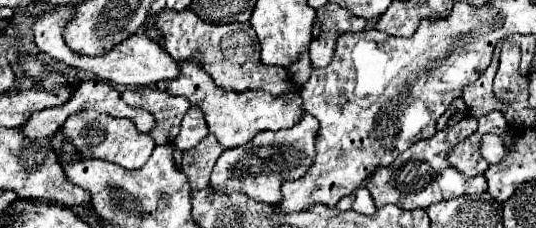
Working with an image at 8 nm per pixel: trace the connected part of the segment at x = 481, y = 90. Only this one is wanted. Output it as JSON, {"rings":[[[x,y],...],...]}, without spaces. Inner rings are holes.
{"rings":[[[498,51],[494,53],[492,57],[492,63],[488,65],[488,69],[484,71],[484,75],[476,81],[476,83],[470,83],[464,93],[462,93],[462,99],[466,101],[468,109],[470,109],[470,115],[472,117],[482,117],[484,113],[490,113],[490,111],[500,111],[500,103],[498,99],[494,97],[492,93],[492,79],[496,75],[496,67],[498,67]],[[486,101],[492,101],[492,103],[486,103]]]}

